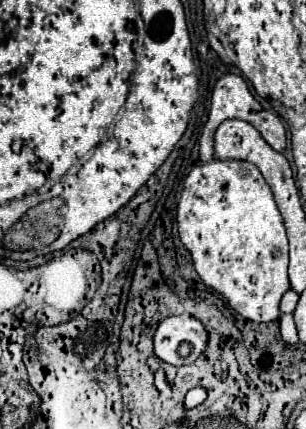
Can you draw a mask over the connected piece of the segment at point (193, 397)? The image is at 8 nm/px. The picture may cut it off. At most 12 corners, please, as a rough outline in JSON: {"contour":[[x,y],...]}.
{"contour":[[191,389],[185,407],[197,407],[207,399],[207,389]]}

